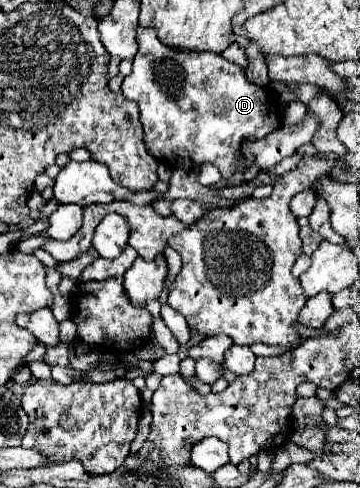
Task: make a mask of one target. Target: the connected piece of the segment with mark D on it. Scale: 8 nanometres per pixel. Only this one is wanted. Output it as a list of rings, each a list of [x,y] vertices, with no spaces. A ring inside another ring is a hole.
[[[137,27],[139,51],[133,59],[133,71],[123,79],[123,95],[139,105],[141,123],[145,129],[145,145],[157,159],[165,159],[175,167],[193,169],[201,163],[213,163],[223,177],[229,177],[235,169],[235,161],[241,157],[241,143],[245,139],[263,139],[279,129],[279,111],[271,102],[269,91],[257,87],[245,77],[245,71],[229,63],[211,51],[177,51],[159,41],[151,27]]]

